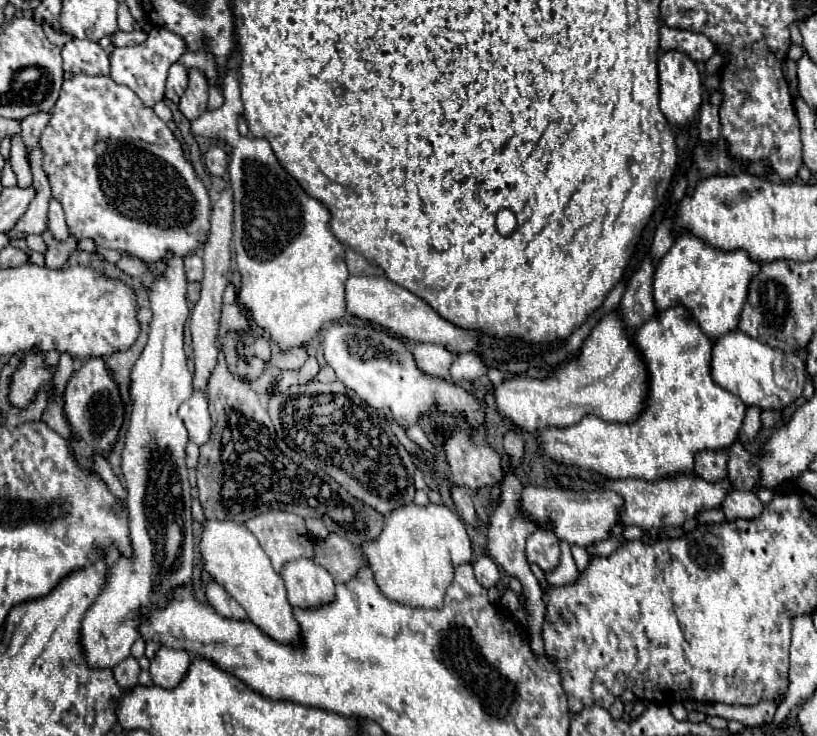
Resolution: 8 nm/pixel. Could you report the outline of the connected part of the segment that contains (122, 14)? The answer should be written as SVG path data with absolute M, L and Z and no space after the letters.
M120 1L118 5L118 31L132 31L134 29L134 19L128 11L128 7Z

